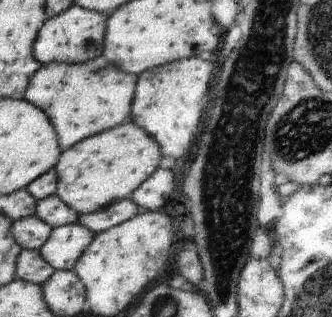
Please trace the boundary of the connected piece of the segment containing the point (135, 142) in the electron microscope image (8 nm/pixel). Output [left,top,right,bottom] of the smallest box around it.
[55,119,164,214]

